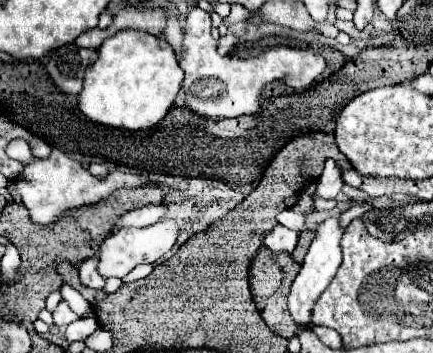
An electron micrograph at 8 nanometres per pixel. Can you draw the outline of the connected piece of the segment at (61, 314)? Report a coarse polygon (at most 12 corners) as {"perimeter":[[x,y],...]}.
{"perimeter":[[65,301],[53,313],[57,327],[65,327],[77,321],[77,315],[71,315],[71,309]]}

